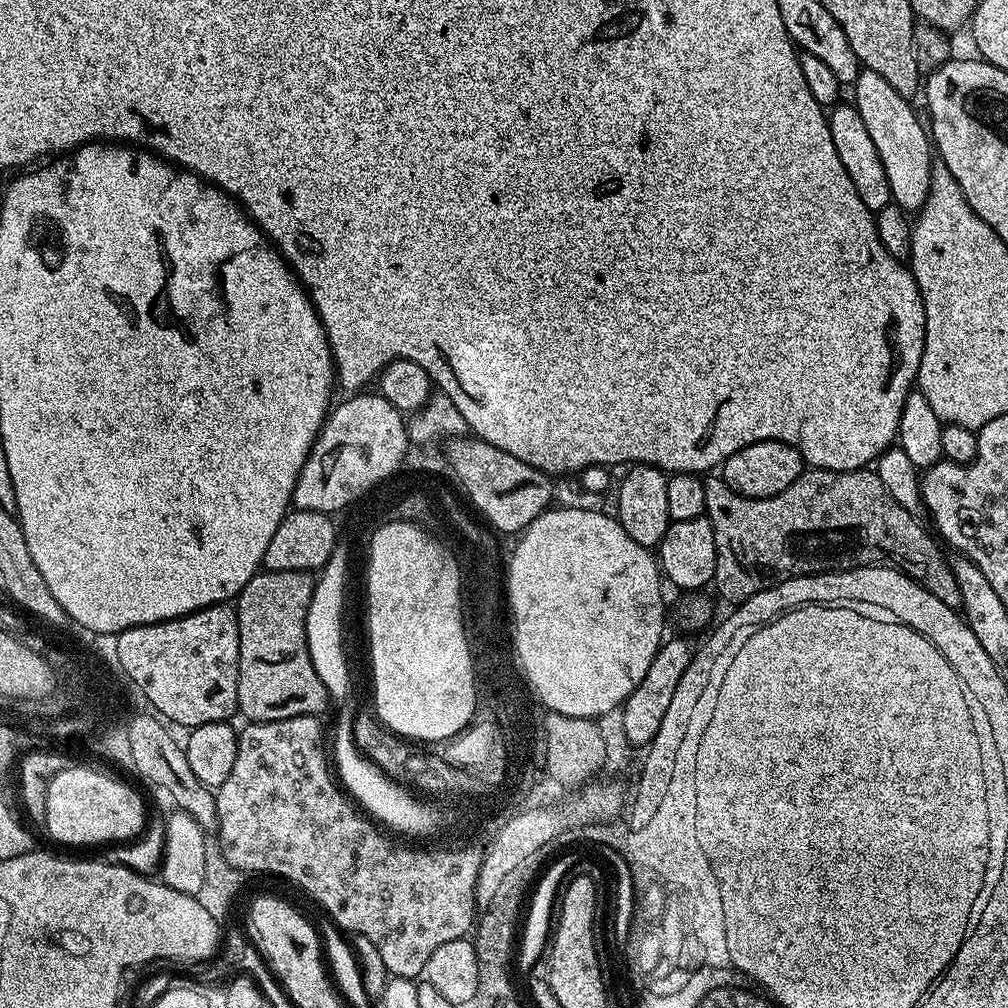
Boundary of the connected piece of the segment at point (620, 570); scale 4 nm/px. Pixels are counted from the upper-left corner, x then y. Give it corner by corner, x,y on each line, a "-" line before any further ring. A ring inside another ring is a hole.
553,506
547,512
543,512
534,523
522,532
523,544
520,546
519,552
516,554
516,560
513,561
512,568
512,603
515,604
516,618
519,621
519,645
520,655
523,656
524,666
528,670
528,675
532,677
533,684
540,689
543,700
548,701
548,711
557,712
558,714
569,715
571,718
593,719
600,717
608,710
614,710
615,707
623,705
627,696
632,693
632,688
638,686
638,682
642,682
642,678
646,678
646,670
650,670
650,662
654,662
654,654
658,654
662,641
665,639
666,633
660,627
664,624
664,592
660,589
662,585
662,573
657,557
651,551
642,546
638,546
638,542
634,542
634,538
630,538
630,534
626,534
626,530
620,525
619,519
615,515
607,516
604,512
595,512
592,508
559,508

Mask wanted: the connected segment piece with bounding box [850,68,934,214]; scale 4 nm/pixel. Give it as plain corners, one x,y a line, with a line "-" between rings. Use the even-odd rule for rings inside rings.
861,70
850,92
858,114
862,114
862,122
874,141
874,147
878,149
878,158
882,158
886,182
890,182
892,203
908,214
919,212
928,197
934,163
934,146
925,123
916,117
910,101
902,98
902,94
898,94
898,90
889,86
881,76
874,74
874,70

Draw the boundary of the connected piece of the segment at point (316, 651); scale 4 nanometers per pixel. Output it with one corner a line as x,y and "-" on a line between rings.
345,550
336,552
335,559
329,559
323,568
319,569
316,589
308,607
306,634
310,658
314,662
314,670
318,670
318,678
322,678
322,686
326,686
329,697
344,696
352,688
352,676
348,673
348,660
344,657
346,649
345,629
338,626
341,604
341,584
344,583

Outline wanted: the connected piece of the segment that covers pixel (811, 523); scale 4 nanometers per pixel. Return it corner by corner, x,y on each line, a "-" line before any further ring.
871,467
859,468
853,472
808,468
801,476
794,478
794,482
790,482
790,486
786,490
782,490
770,498
750,498
749,496
738,494
734,490
730,490
730,486
726,486
724,477
720,474
705,475
703,477
703,482
704,489
706,490
704,515
708,517
710,526
714,526
714,546
716,547
716,579
714,584
715,587
720,587
721,594
724,595
726,599
732,600
731,602
739,602
746,598
750,598
754,594
758,594
762,590
766,590
778,582
789,580
795,576
813,576
815,572
848,572
851,568
887,566
900,569
900,571
908,575
914,582
918,582
926,590
930,590
930,594
934,594
934,598
946,602
946,606
955,609
960,608
958,582
954,578
954,570
952,569
949,557
944,557
943,552
940,550
941,545
937,542
933,533
931,531
928,533
927,530
919,524
921,521
917,519
917,517
911,516
905,508
898,506
898,502
894,502
894,498
890,498
890,490
886,490
886,486
882,486
882,478
878,478
878,474

